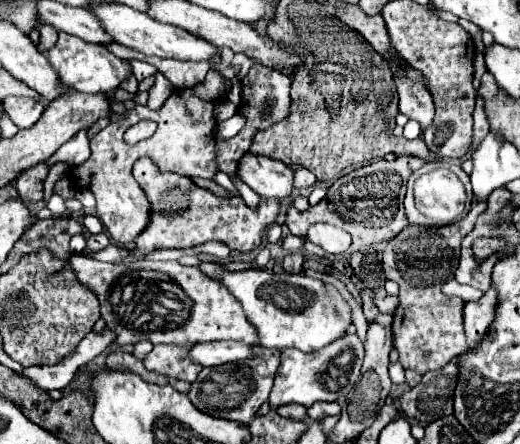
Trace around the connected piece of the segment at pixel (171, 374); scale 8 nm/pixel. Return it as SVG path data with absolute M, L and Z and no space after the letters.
M158 344L154 350L144 358L146 370L164 374L168 378L180 378L186 382L194 382L198 372L202 370L200 364L194 364L186 358L184 346L172 346L172 344Z

